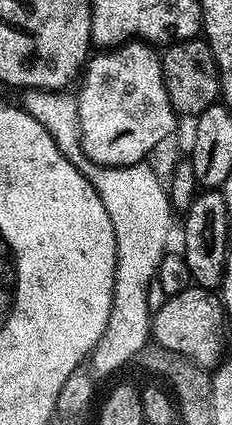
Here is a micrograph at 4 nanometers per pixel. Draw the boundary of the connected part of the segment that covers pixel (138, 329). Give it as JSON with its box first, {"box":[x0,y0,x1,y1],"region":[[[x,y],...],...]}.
{"box":[21,89,173,378],"region":[[[32,89],[22,94],[21,107],[57,143],[61,155],[89,179],[89,183],[101,195],[101,203],[105,203],[105,211],[109,211],[109,219],[113,223],[115,232],[115,282],[113,283],[113,303],[109,311],[109,323],[101,335],[101,339],[96,343],[94,351],[89,358],[90,372],[96,378],[107,377],[110,373],[115,373],[126,361],[134,362],[138,358],[139,352],[147,348],[151,337],[151,318],[153,314],[149,311],[149,283],[157,280],[159,265],[163,262],[167,249],[167,236],[171,233],[171,215],[173,208],[168,197],[168,190],[164,182],[159,182],[159,177],[147,166],[147,163],[137,165],[99,165],[96,161],[90,161],[83,150],[83,140],[81,139],[81,119],[79,118],[79,102],[74,96],[70,97],[70,92],[54,91],[50,89]]]}

